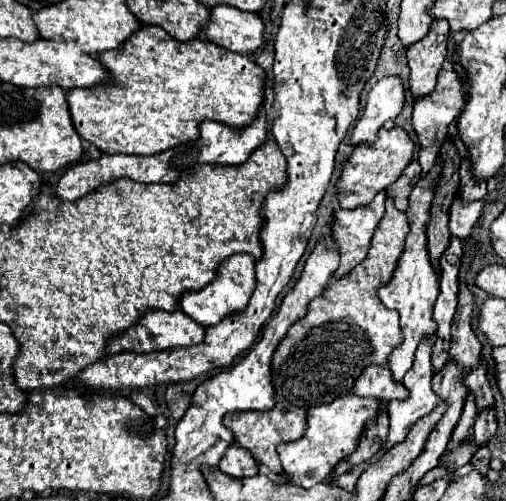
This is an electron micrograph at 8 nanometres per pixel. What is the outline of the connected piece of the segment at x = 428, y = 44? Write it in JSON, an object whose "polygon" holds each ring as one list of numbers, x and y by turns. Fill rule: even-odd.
{"polygon":[[434,21,426,37,408,47,408,89,414,95,414,99,430,95,436,87,436,75,446,59,448,33,448,21]]}

